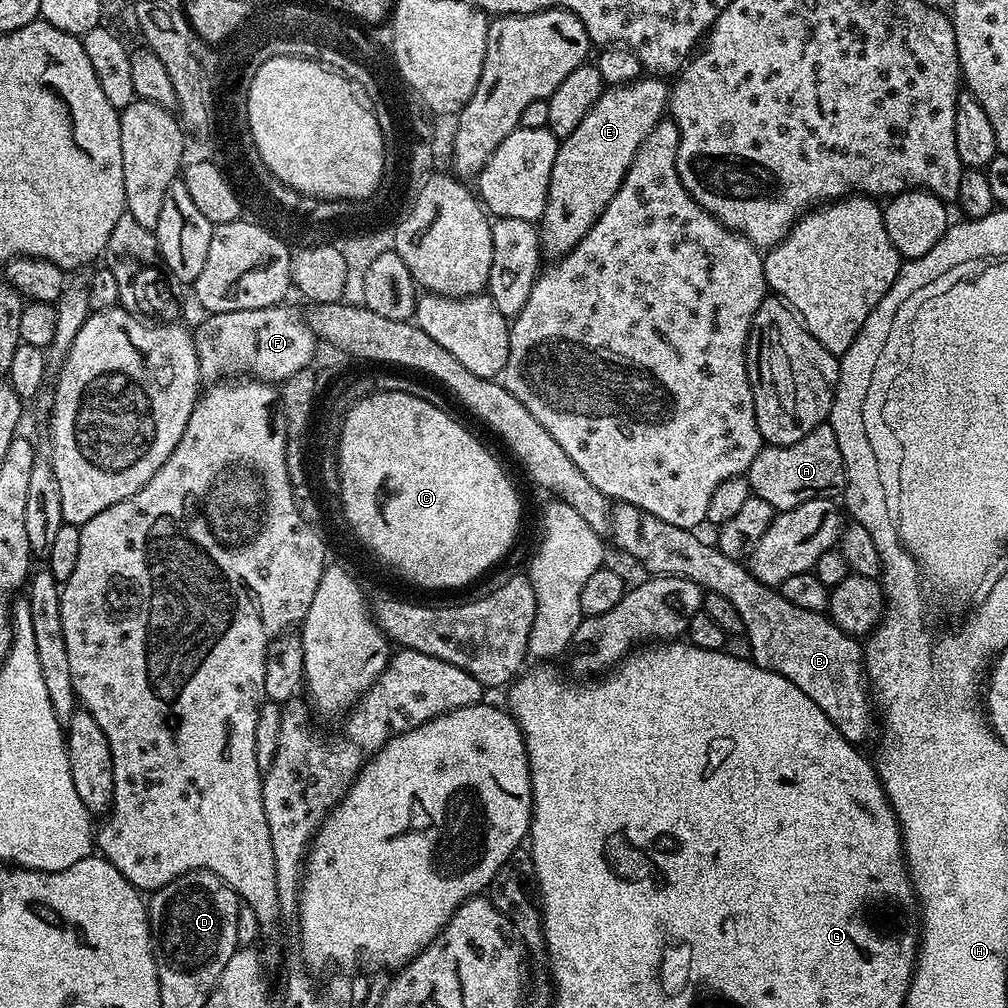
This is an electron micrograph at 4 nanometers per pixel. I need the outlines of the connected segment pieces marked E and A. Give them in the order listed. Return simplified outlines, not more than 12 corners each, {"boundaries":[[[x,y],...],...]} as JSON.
{"boundaries":[[[651,74],[609,87],[560,140],[540,251],[566,255],[665,115]],[[831,423],[761,447],[746,479],[777,512],[839,497]]]}

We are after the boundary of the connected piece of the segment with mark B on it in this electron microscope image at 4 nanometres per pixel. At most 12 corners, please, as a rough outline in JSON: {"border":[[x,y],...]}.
{"border":[[615,503],[615,544],[651,575],[721,594],[749,657],[851,744],[872,732],[864,650],[695,531]]}

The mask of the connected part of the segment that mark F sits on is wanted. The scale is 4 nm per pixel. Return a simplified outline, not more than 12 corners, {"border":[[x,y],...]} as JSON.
{"border":[[305,313],[205,315],[201,377],[283,382],[313,363]]}

